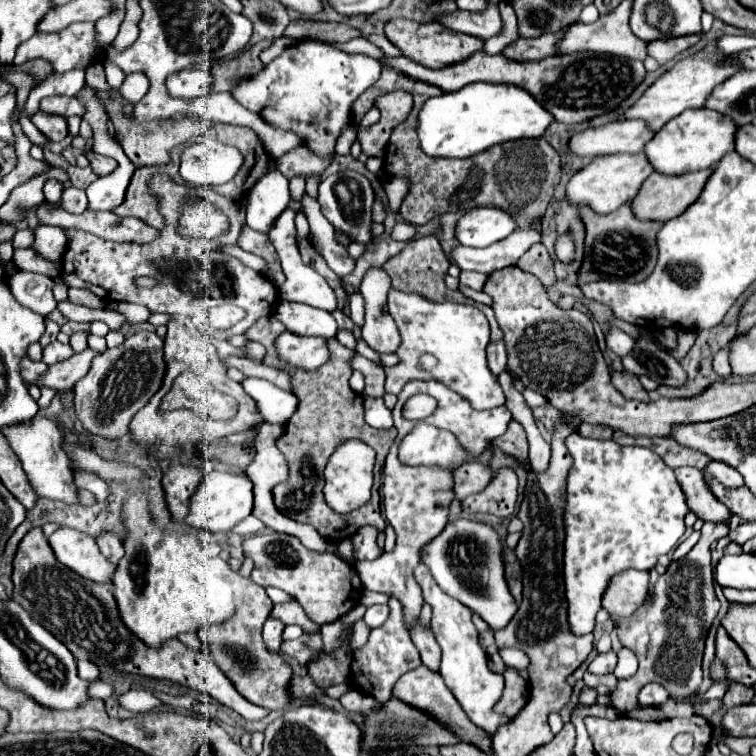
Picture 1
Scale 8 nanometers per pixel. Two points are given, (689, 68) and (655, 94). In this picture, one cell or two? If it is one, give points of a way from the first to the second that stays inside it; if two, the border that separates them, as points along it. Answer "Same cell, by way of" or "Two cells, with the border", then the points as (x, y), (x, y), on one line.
Same cell, by way of (677, 88)

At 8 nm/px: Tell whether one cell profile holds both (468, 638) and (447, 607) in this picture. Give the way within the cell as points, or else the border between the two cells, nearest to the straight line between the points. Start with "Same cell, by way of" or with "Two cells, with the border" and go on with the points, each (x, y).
Same cell, by way of (461, 638)

